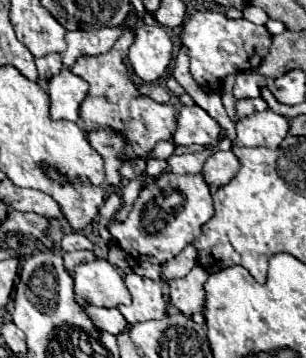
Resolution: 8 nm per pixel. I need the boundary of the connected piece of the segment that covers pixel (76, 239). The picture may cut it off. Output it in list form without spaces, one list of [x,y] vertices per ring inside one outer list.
[[[70,233],[64,235],[62,239],[62,251],[78,251],[78,249],[92,249],[94,245],[90,243],[90,239],[86,239],[80,233]]]

